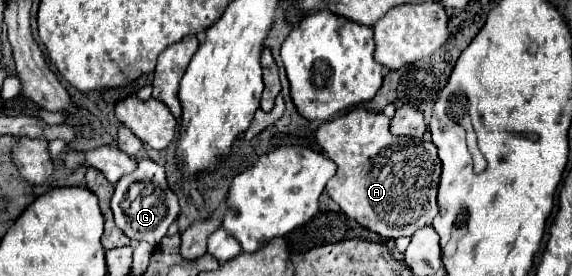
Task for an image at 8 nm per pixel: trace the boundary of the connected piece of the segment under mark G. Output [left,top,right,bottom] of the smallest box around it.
[111,157,181,245]

